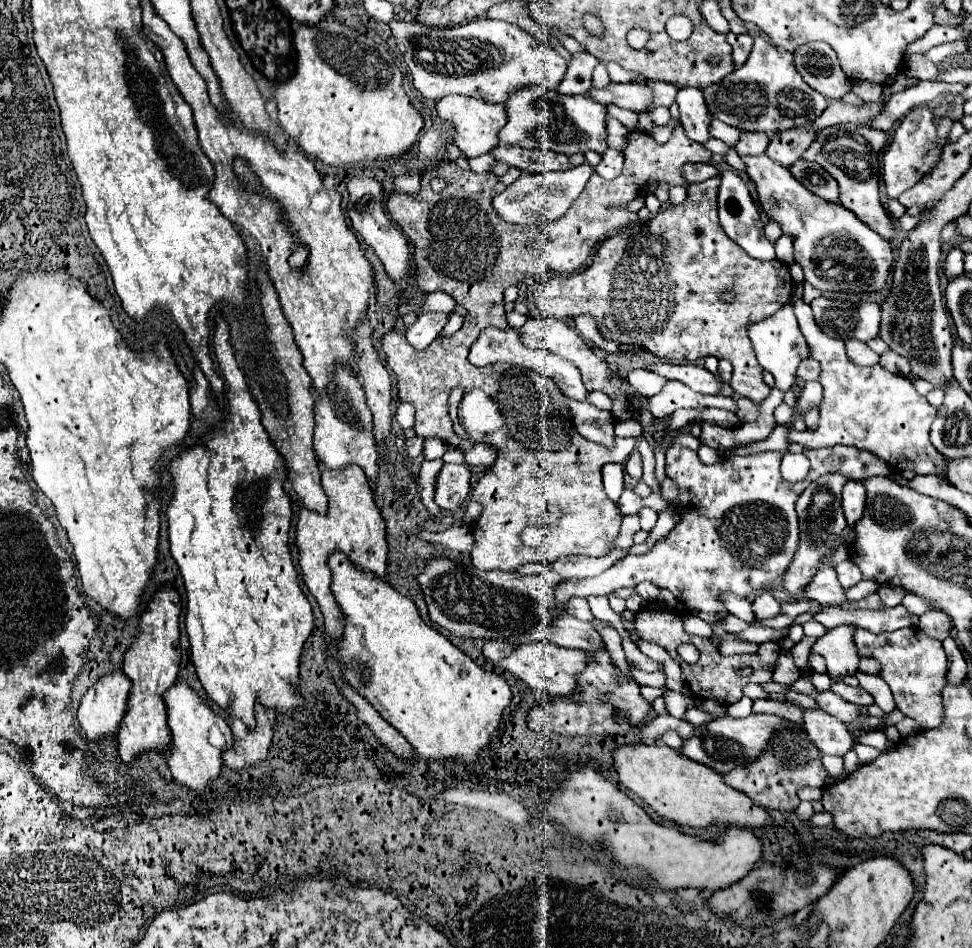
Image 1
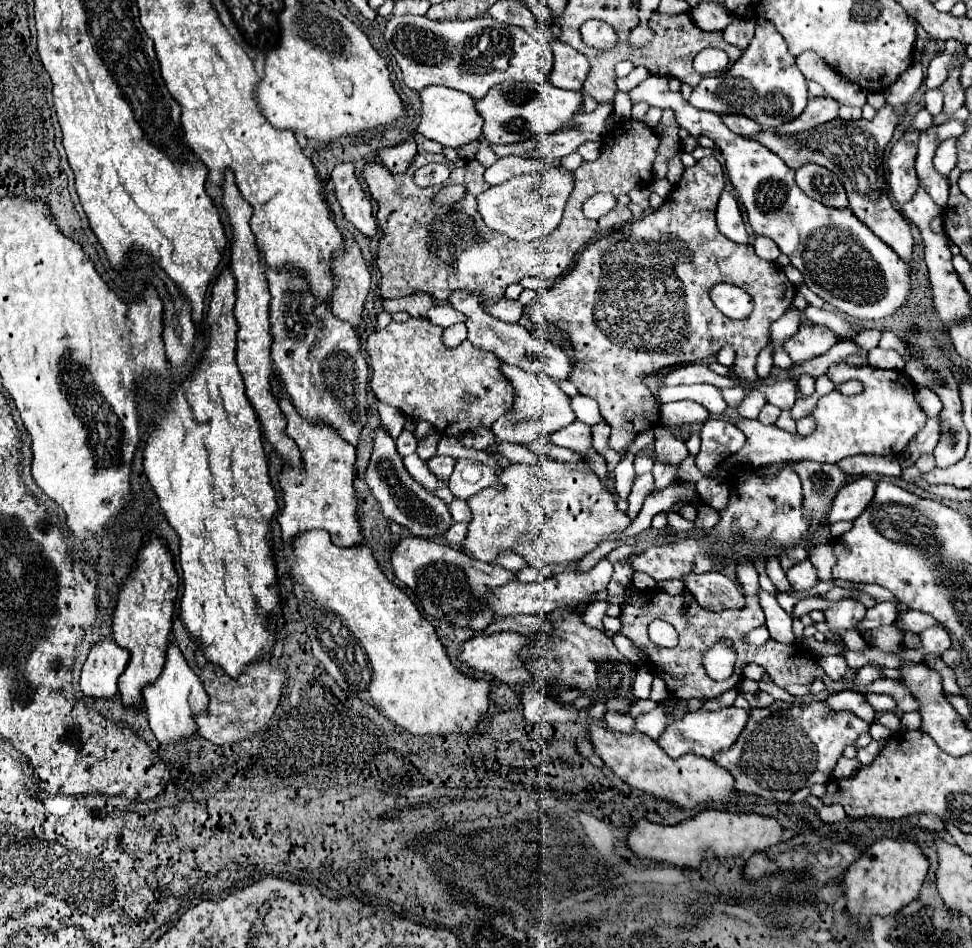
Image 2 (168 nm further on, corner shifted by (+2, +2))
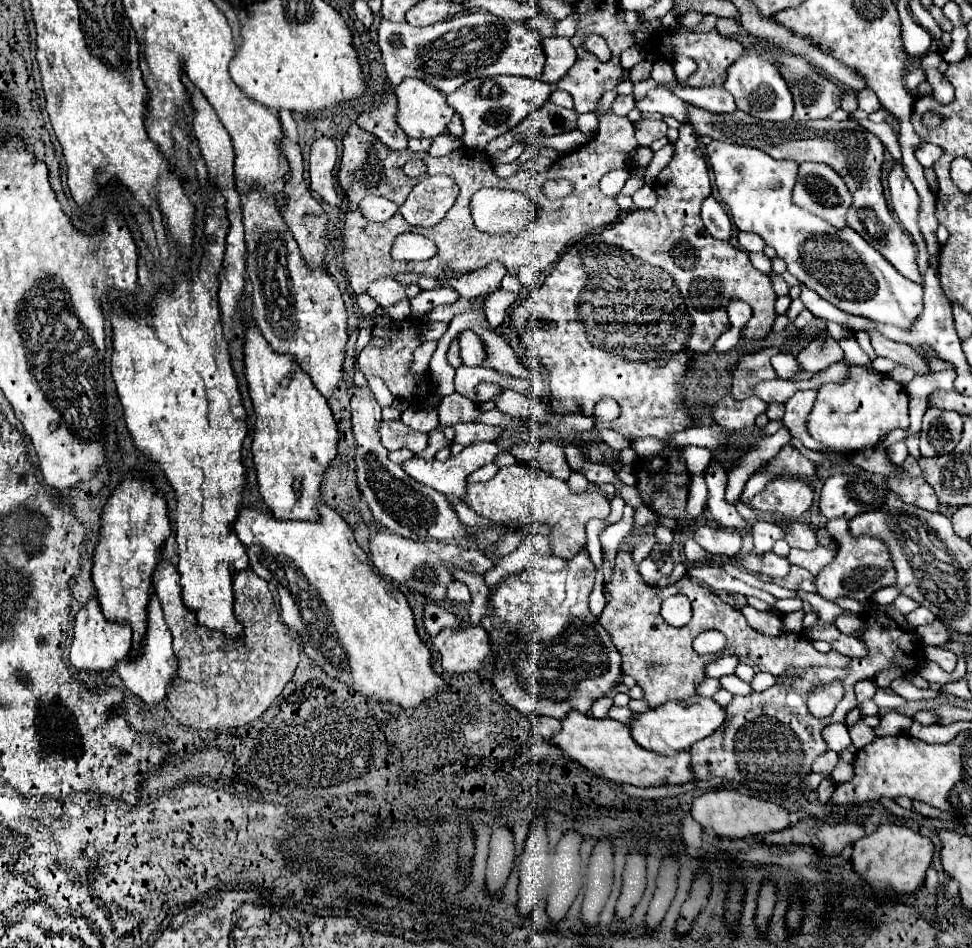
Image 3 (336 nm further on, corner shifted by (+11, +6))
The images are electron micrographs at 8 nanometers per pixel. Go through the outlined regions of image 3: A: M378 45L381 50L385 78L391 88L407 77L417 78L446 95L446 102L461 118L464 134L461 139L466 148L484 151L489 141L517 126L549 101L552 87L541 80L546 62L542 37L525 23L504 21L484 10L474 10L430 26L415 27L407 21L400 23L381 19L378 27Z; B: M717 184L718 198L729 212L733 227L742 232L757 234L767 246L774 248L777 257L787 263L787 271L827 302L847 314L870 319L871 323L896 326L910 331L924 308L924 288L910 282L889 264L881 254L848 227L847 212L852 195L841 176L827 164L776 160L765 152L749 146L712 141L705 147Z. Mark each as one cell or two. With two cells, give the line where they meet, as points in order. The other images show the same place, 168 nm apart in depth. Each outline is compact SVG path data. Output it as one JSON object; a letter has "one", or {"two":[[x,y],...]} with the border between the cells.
{"A":{"two":[[540,79],[510,74],[476,77],[468,79],[446,95]]},"B":{"two":[[800,165],[791,189],[792,200],[804,210],[814,213],[838,229],[847,227]]}}

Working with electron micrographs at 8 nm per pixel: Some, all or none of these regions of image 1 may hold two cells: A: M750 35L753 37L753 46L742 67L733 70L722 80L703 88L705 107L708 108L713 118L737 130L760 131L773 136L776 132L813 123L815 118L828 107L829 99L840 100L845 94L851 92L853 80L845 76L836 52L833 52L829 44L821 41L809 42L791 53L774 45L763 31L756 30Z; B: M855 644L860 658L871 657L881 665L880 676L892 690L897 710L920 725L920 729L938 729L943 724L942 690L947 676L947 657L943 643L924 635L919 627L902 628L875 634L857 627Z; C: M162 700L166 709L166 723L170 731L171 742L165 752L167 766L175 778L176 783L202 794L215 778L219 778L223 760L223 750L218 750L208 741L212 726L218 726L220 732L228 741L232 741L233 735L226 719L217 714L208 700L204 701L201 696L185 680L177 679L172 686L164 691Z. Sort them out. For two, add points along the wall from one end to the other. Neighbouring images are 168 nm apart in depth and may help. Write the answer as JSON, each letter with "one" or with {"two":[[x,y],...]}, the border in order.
{"A":{"two":[[793,53],[795,70],[813,89],[819,91],[828,99]]},"B":"one","C":"one"}

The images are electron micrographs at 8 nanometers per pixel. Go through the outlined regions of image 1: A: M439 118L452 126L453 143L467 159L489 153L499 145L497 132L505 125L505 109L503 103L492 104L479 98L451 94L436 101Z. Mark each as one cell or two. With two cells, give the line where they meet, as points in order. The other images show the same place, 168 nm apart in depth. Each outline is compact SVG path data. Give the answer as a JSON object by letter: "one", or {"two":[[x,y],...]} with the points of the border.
{"A":"one"}

